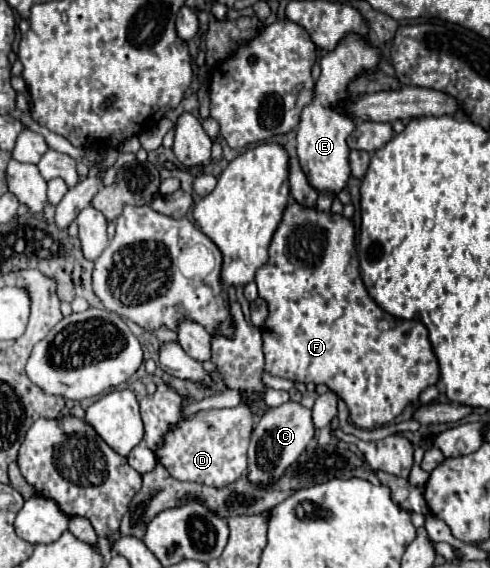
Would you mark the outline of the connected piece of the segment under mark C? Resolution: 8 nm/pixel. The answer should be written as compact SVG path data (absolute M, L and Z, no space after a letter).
M287 401L281 407L267 409L265 415L255 423L249 451L247 451L247 479L251 485L273 485L273 481L279 481L281 475L297 457L305 451L307 443L313 439L315 427L311 421L311 411L305 409L301 403Z

